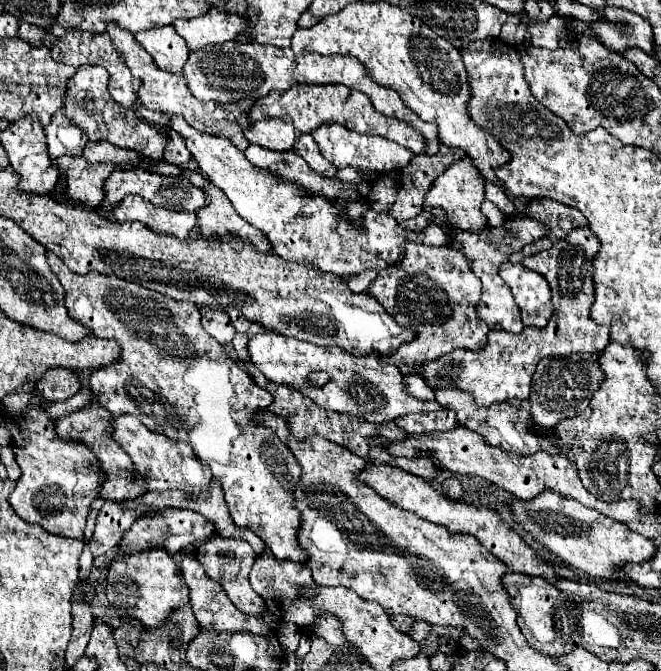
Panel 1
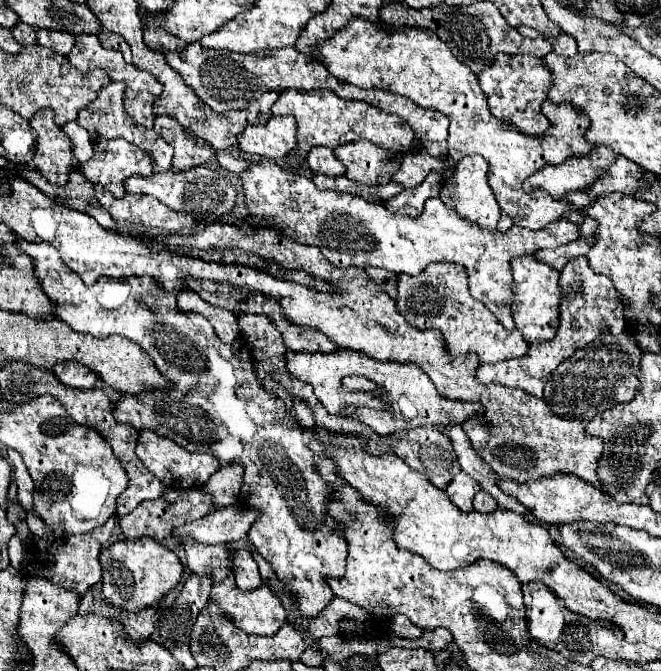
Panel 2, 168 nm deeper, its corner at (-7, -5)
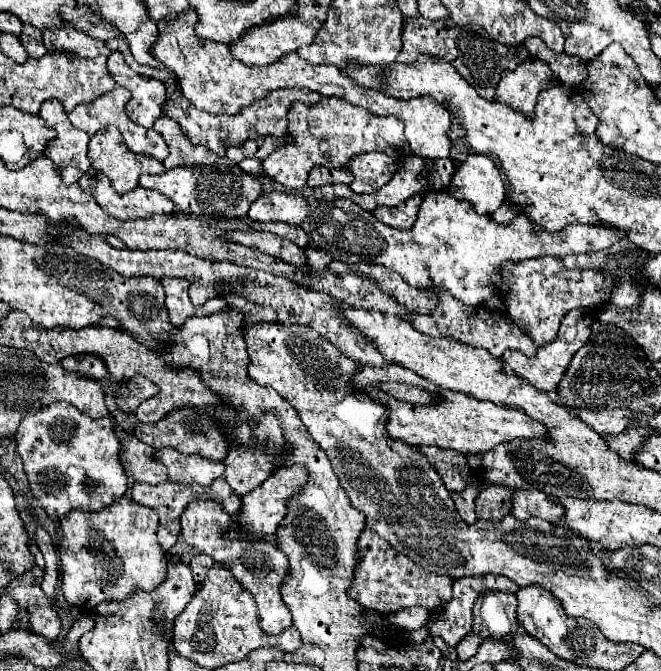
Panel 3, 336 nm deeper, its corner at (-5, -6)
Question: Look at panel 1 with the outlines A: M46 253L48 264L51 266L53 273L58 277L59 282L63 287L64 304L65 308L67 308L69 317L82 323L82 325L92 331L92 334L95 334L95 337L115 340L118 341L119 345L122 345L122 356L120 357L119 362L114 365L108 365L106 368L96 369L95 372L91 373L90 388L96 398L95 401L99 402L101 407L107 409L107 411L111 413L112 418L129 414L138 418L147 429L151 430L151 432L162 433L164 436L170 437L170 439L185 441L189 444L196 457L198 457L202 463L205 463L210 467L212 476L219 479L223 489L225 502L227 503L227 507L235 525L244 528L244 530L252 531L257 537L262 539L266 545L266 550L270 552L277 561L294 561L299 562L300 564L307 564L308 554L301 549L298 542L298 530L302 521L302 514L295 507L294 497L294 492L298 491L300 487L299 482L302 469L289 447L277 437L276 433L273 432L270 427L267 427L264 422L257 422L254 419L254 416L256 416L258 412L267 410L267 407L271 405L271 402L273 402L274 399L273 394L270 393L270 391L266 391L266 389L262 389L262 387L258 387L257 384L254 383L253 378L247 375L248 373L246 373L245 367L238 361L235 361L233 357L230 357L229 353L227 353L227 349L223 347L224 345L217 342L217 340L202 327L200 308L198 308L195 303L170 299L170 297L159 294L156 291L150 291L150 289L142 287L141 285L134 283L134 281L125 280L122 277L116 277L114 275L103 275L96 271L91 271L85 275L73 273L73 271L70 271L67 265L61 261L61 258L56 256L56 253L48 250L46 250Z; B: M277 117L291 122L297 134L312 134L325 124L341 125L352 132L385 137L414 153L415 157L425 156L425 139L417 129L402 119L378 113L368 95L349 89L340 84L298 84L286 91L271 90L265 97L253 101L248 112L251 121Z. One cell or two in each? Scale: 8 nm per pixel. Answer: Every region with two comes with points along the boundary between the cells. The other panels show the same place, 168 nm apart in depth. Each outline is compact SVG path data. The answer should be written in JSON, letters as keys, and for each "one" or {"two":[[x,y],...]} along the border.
{"A":"one","B":"one"}

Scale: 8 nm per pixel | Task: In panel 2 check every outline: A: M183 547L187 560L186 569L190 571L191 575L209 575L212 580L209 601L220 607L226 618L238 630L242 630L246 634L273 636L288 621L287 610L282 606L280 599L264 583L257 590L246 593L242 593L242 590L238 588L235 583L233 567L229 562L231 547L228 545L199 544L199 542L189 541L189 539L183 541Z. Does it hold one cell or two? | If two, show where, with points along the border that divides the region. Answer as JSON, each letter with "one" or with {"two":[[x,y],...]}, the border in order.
{"A":"one"}

